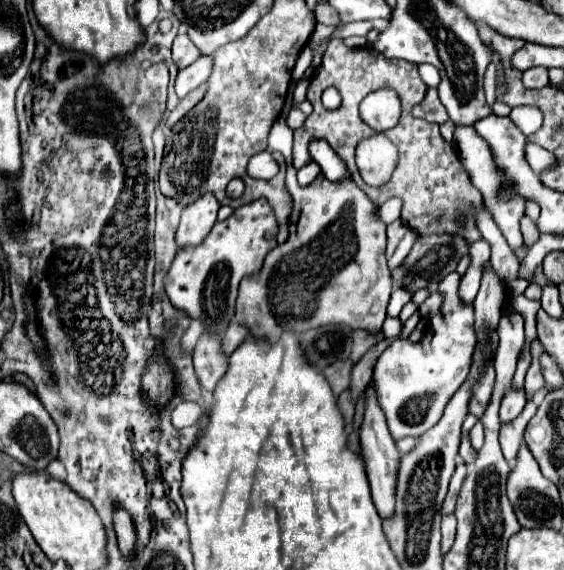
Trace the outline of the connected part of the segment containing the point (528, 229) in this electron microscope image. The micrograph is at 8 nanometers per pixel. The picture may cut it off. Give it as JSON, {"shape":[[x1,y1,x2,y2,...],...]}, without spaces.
{"shape":[[524,217,522,221,520,221,520,225,522,225,522,235,524,235,524,239,526,239,526,245,528,247,532,247,532,243,536,243,536,239,538,239,538,229,536,229,536,225,534,225,534,221,530,219,530,217]]}

